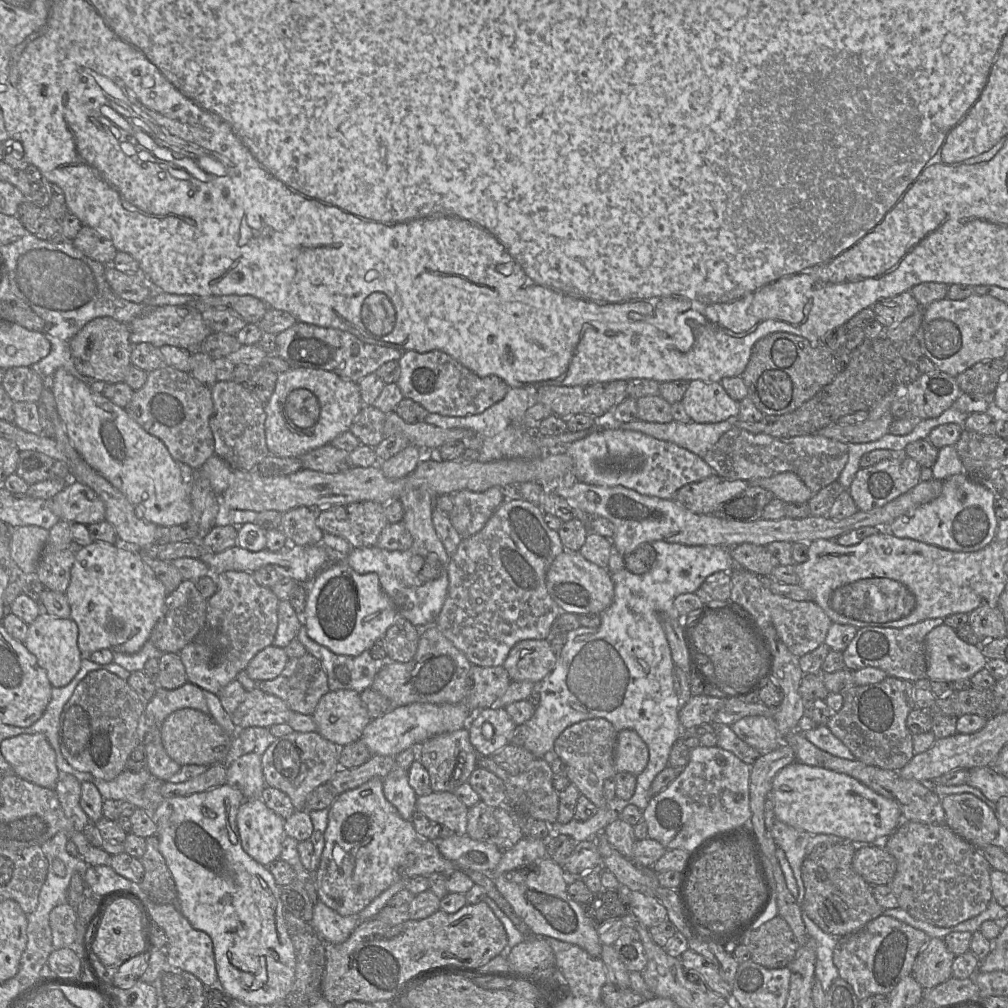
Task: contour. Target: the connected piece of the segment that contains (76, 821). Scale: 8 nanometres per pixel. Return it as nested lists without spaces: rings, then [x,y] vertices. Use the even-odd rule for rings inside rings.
[[[60,774],[54,790],[65,816],[72,822],[75,830],[82,832],[90,820],[80,806],[81,782],[73,775]]]

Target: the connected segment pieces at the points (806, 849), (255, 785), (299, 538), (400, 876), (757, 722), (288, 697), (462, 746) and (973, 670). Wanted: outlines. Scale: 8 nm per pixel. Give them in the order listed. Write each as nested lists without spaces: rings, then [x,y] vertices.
[[[777,819],[774,821],[772,834],[776,845],[785,852],[793,870],[799,889],[799,895],[796,900],[800,907],[802,906],[805,897],[805,887],[801,870],[805,857],[819,845],[841,845],[852,843],[846,838],[832,834],[811,834],[796,829]]]
[[[243,753],[227,766],[226,783],[240,790],[245,799],[260,798],[267,786],[261,763],[261,755]]]
[[[301,506],[284,512],[282,532],[298,546],[321,544],[324,532],[317,525],[317,511]]]
[[[372,778],[359,787],[338,795],[329,807],[328,826],[324,833],[324,839],[325,846],[319,866],[314,873],[317,896],[318,900],[341,916],[358,914],[383,891],[399,880],[410,880],[419,875],[429,876],[432,873],[449,875],[456,870],[461,870],[475,884],[484,889],[485,895],[491,898],[507,915],[519,932],[523,934],[524,939],[534,937],[530,928],[515,914],[511,905],[498,891],[489,873],[459,868],[441,855],[435,842],[422,838],[416,833],[411,820],[404,820],[398,810],[384,796],[383,779],[381,778]]]
[[[749,716],[730,726],[734,733],[761,755],[777,749],[783,742],[773,717]]]
[[[308,652],[289,659],[278,677],[260,681],[258,687],[282,699],[292,711],[306,715],[312,715],[321,697],[330,691],[322,662]]]
[[[467,727],[434,736],[418,747],[418,758],[428,771],[430,787],[434,792],[454,792],[467,782],[478,767],[479,757],[470,742]]]
[[[945,623],[926,635],[925,649],[926,674],[930,681],[970,679],[987,664],[980,645],[964,642]]]

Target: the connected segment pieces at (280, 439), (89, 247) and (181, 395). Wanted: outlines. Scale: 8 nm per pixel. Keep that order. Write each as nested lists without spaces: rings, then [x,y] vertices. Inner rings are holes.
[[[290,368],[278,374],[275,390],[264,406],[265,436],[269,454],[284,458],[300,458],[311,450],[330,444],[337,436],[349,431],[362,407],[358,384],[333,372],[312,368]]]
[[[86,225],[82,226],[72,243],[84,255],[104,265],[112,265],[118,251],[106,234]]]
[[[167,365],[148,372],[145,384],[134,391],[124,409],[147,433],[159,438],[177,462],[198,471],[215,454],[209,421],[213,413],[211,388],[197,381],[189,372]]]

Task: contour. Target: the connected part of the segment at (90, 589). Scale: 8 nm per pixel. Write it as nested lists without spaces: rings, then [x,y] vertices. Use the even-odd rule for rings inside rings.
[[[93,541],[75,554],[70,574],[70,583],[65,595],[71,608],[70,618],[78,625],[78,647],[82,657],[89,657],[101,649],[125,654],[138,652],[149,640],[153,628],[162,616],[168,592],[143,562],[137,549],[105,541]]]

